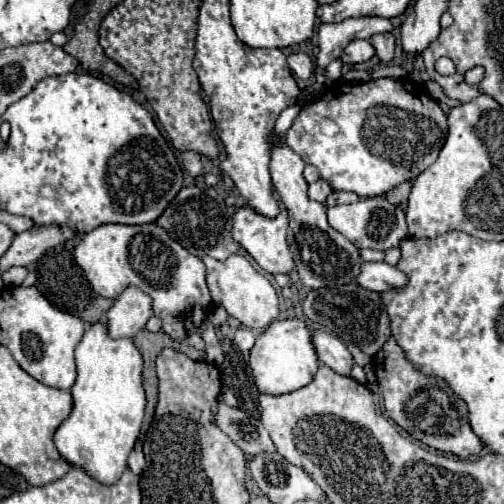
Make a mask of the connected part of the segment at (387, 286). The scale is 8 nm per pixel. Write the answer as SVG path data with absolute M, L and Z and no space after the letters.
M385 261L363 263L357 283L369 291L387 293L391 289L403 289L407 285L407 275L399 271L395 265L389 265Z

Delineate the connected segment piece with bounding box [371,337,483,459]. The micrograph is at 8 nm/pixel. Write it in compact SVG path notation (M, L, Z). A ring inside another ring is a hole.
M393 337L387 339L387 343L381 347L381 351L371 361L379 391L385 399L387 415L403 427L411 437L419 439L421 443L439 449L443 453L453 453L459 459L471 459L477 457L483 449L481 439L473 433L469 425L469 411L467 403L453 393L441 379L429 377L413 367L413 363L407 361L405 351L397 345ZM427 389L427 393L425 393Z

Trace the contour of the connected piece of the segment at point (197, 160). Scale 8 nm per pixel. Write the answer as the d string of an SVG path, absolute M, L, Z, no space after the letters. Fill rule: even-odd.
M185 151L185 153L181 155L181 161L183 161L183 167L185 167L185 171L187 171L189 175L197 177L199 173L203 173L201 155L197 155L197 153L193 153L193 151Z

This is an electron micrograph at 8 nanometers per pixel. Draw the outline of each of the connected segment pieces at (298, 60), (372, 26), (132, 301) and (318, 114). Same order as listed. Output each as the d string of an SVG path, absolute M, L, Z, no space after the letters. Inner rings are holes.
M293 53L287 57L287 61L289 61L289 69L299 79L309 79L309 75L313 73L313 63L311 63L309 55L305 55L305 53Z
M353 17L341 23L321 25L317 65L327 67L355 39L369 39L375 33L387 33L391 29L391 21L385 17Z
M127 287L105 315L105 321L109 323L109 335L113 339L135 337L135 333L145 329L149 317L153 315L151 305L153 299L139 287Z
M377 79L367 83L339 83L331 87L317 103L299 111L287 131L287 145L305 161L319 169L321 179L329 181L335 191L353 191L359 197L385 195L403 181L413 181L435 163L449 135L447 115L433 101L425 87L407 79Z

